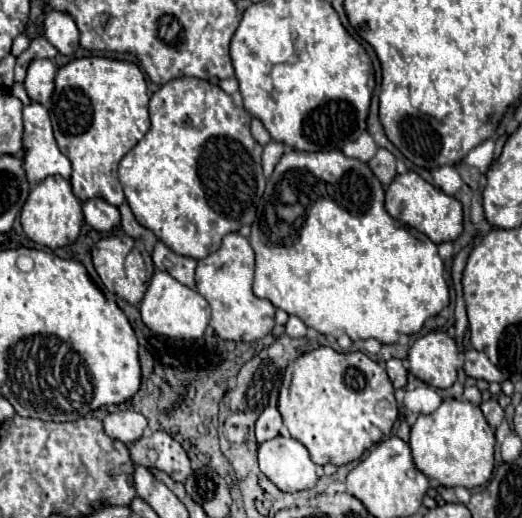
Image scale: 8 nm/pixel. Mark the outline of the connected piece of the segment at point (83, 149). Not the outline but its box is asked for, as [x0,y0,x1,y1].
[50,56,150,206]

